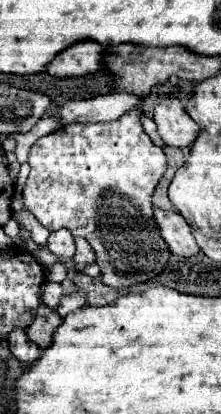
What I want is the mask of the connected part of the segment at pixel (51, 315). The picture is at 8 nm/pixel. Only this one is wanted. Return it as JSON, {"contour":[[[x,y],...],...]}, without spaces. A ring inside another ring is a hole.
{"contour":[[[40,304],[38,310],[36,310],[36,316],[32,320],[32,324],[28,326],[26,334],[28,338],[32,338],[40,348],[44,348],[50,340],[52,340],[52,334],[56,330],[56,326],[62,322],[62,318],[58,316],[56,310],[48,308],[46,304]]]}

